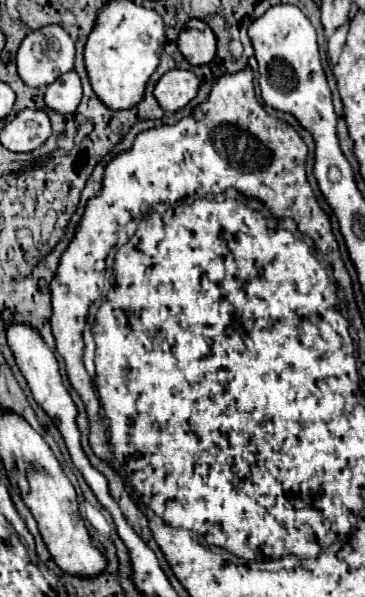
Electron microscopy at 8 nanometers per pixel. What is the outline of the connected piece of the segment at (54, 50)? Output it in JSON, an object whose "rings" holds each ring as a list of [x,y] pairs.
{"rings":[[[57,24],[39,28],[35,32],[29,32],[25,36],[25,40],[21,42],[19,52],[17,52],[17,72],[19,72],[21,80],[27,86],[33,86],[33,88],[53,84],[59,76],[63,76],[63,74],[67,74],[67,72],[73,70],[73,62],[75,62],[75,46],[73,46],[73,40]]]}

